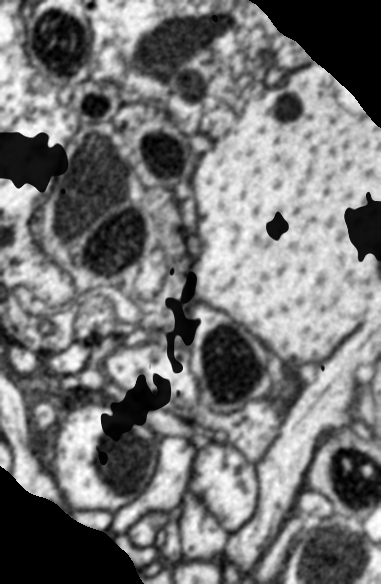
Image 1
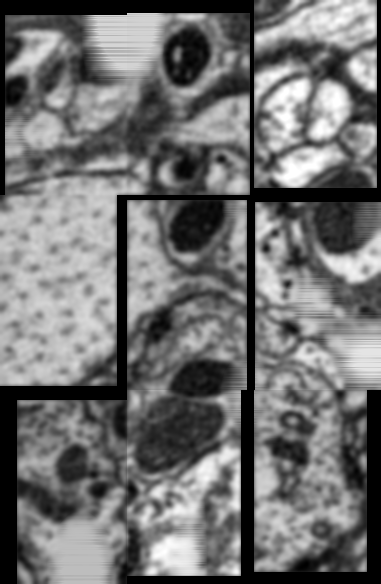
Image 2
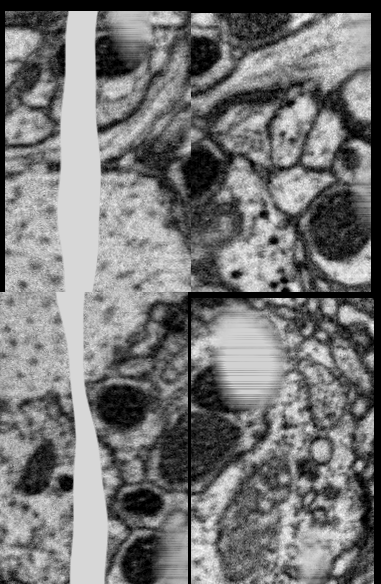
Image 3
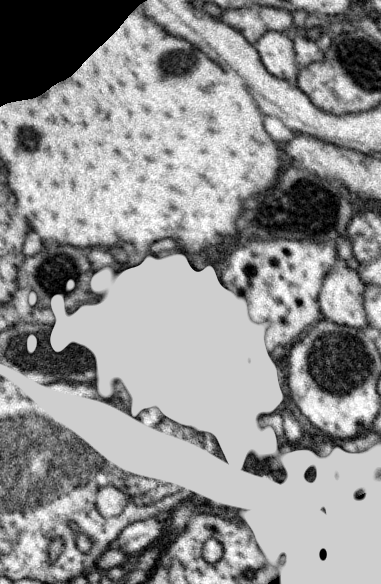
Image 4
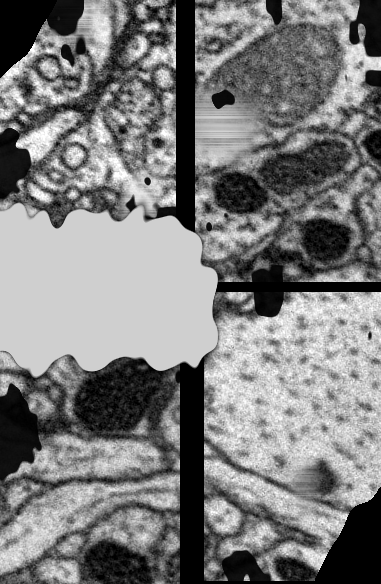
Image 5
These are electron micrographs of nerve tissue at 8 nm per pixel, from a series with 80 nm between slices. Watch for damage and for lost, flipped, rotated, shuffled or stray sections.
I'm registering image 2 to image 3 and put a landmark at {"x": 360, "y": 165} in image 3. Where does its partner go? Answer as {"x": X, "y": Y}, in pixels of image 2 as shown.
{"x": 359, "y": 146}

